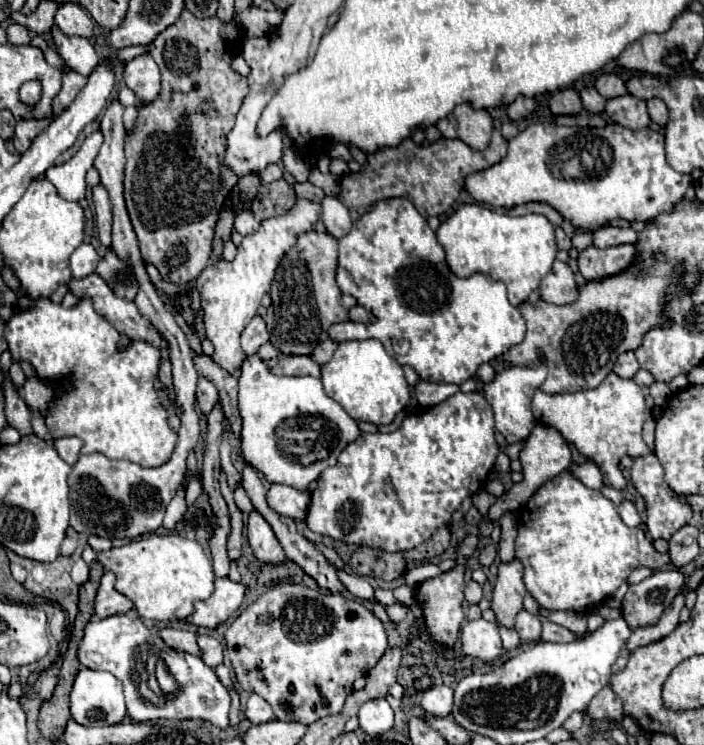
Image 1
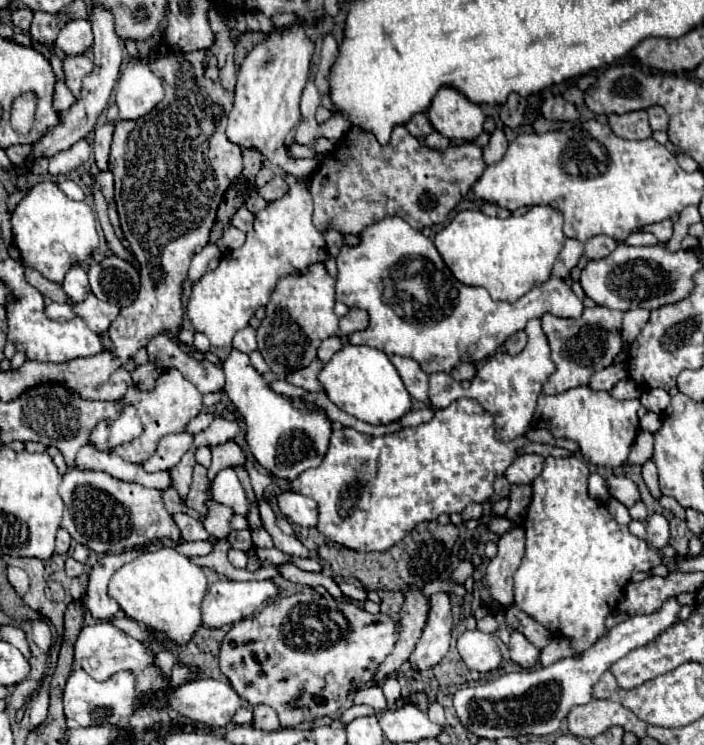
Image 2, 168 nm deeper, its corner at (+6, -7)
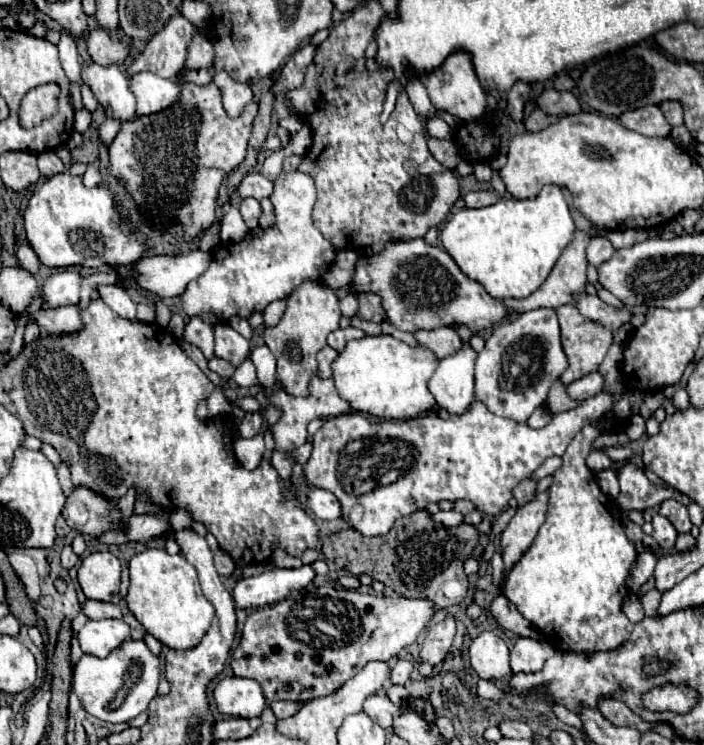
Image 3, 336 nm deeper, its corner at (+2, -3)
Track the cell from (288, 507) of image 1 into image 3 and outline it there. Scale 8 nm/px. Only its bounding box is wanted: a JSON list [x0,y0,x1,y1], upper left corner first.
[307,489,341,521]

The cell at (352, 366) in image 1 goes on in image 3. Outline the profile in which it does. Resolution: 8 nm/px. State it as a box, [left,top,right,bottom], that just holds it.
[333,335,439,419]

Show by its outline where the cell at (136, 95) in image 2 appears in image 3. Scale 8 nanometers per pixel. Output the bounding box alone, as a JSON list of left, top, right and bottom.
[131,71,181,115]

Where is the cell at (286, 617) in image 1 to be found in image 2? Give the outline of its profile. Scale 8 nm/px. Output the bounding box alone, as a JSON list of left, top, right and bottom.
[219,593,397,727]

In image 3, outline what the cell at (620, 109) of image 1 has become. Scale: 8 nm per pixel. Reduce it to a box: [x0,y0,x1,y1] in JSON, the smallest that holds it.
[619,105,671,137]

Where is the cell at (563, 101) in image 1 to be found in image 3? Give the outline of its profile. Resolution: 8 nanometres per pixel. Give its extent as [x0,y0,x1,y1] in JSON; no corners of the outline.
[537,89,581,115]

